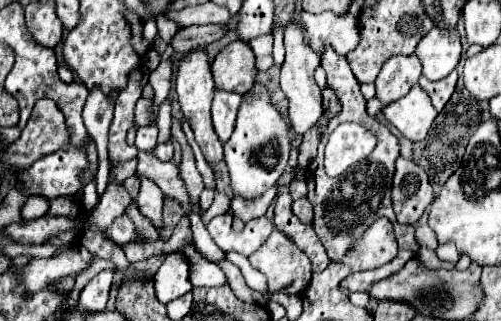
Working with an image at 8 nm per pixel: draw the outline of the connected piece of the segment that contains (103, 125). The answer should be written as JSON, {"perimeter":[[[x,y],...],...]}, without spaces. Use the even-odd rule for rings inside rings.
{"perimeter":[[[99,87],[89,90],[87,103],[83,109],[83,121],[93,137],[98,153],[98,171],[96,175],[96,189],[101,196],[108,184],[110,171],[108,155],[109,125],[113,117],[115,101],[107,95],[103,95]]]}

